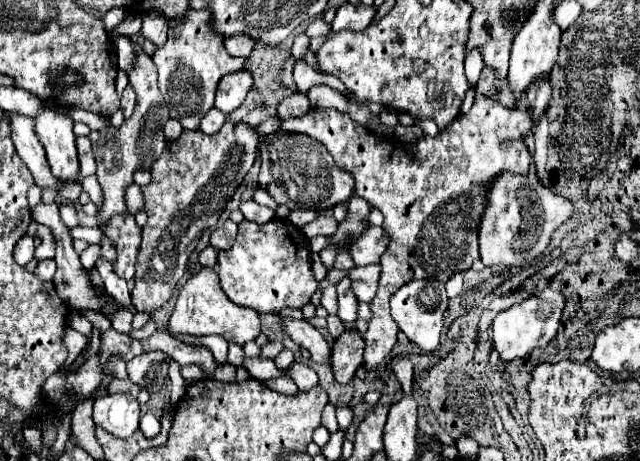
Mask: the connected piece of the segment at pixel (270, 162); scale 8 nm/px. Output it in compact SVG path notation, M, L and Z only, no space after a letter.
M287 131L269 133L265 137L265 145L261 147L261 161L259 187L263 187L279 205L287 205L291 211L327 211L337 203L345 203L353 193L355 181L351 173L339 169L327 149L307 135Z

